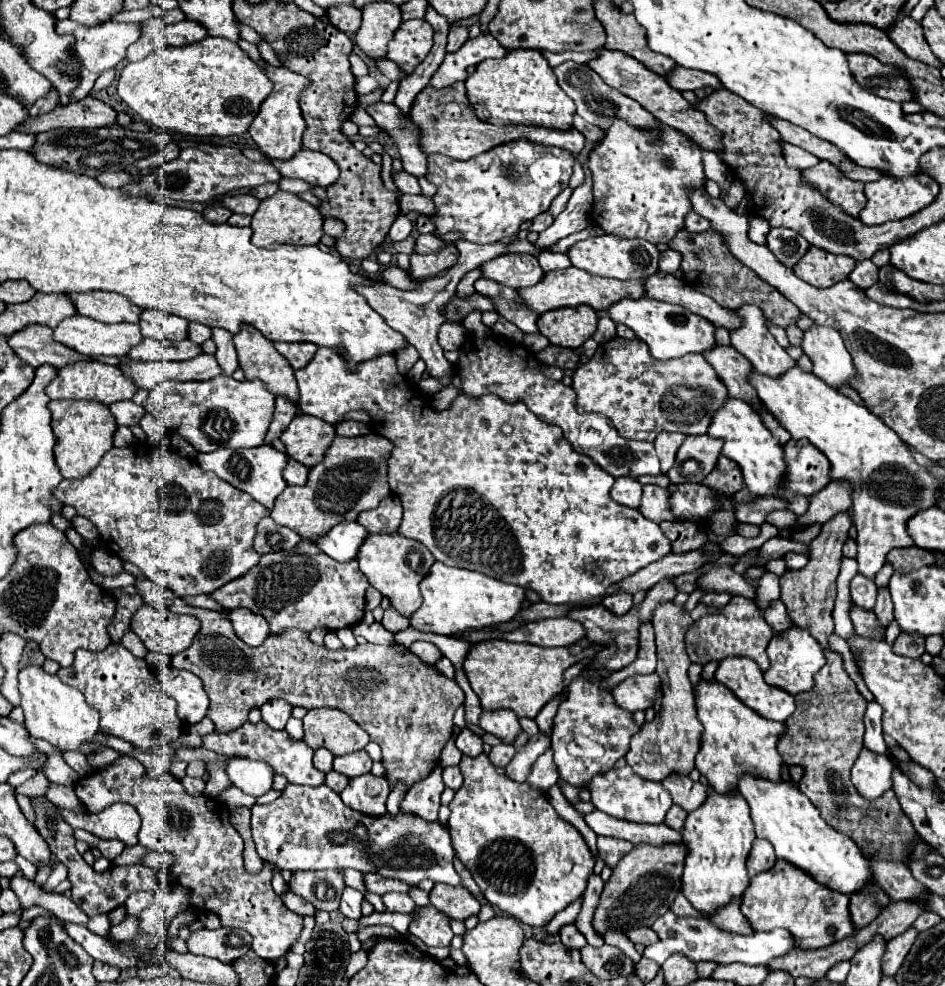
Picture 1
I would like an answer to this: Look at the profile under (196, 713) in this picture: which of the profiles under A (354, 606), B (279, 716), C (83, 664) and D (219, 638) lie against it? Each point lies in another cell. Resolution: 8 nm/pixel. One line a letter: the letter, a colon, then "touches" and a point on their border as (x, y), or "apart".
A: apart
B: apart
C: touches (170, 697)
D: touches (202, 683)

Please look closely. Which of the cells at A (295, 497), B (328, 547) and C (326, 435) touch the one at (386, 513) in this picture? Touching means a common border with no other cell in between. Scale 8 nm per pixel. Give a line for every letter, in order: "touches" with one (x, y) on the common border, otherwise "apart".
A: touches (371, 510)
B: touches (362, 525)
C: apart

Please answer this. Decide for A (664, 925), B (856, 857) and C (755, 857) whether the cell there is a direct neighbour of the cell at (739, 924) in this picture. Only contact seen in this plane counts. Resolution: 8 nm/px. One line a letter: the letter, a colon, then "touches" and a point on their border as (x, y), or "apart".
A: touches (728, 930)
B: apart
C: apart

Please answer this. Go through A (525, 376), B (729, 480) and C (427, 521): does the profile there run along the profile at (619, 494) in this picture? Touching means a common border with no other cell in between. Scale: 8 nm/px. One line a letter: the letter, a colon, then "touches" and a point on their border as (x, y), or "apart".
A: touches (627, 475)
B: apart
C: touches (617, 501)

